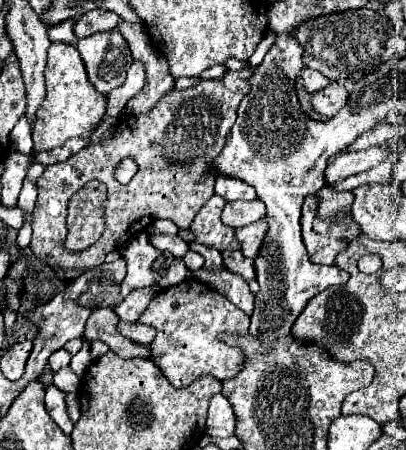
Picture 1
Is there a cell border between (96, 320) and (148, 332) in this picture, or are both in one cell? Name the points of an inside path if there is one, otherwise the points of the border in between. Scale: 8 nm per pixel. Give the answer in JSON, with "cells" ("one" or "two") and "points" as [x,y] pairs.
{"cells":"two","points":[[120,320],[117,324],[117,328],[118,331],[125,338],[128,338],[129,340],[136,342],[137,344],[149,346]]}

